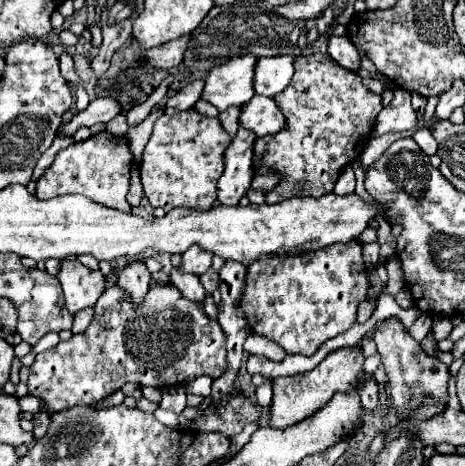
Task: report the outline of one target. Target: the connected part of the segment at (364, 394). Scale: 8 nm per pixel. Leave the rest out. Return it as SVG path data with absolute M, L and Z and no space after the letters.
M367 378L367 382L365 382L365 386L361 388L359 396L361 396L363 408L365 408L367 412L373 412L373 410L377 408L377 400L379 400L379 384L377 384L377 380L375 380L375 378Z

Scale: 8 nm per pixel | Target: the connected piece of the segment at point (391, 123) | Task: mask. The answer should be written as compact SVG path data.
M395 88L395 98L389 106L385 106L375 124L375 134L383 136L387 132L407 132L417 126L417 114L411 106L411 94Z

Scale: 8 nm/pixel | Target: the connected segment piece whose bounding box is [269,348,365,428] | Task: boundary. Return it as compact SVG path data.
M341 348L331 354L313 370L301 372L297 376L285 376L285 378L275 378L273 380L273 404L271 404L271 418L269 426L271 428L289 428L319 408L323 408L333 394L337 392L351 392L357 386L359 376L363 374L363 354L357 348Z

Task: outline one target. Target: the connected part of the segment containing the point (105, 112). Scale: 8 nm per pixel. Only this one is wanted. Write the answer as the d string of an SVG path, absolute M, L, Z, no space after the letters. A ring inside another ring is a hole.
M111 96L95 98L93 102L89 102L89 106L83 112L75 114L73 120L69 124L65 124L63 130L59 130L59 134L65 132L65 134L73 136L77 128L81 128L81 126L93 126L97 122L109 122L111 118L115 118L121 112L123 112L123 106L115 98L111 98Z

